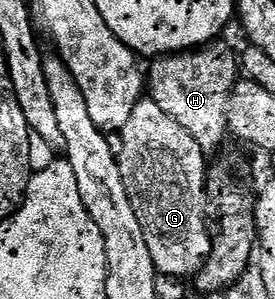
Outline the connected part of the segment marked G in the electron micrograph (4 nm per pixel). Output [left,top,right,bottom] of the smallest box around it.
[117,98,211,277]

